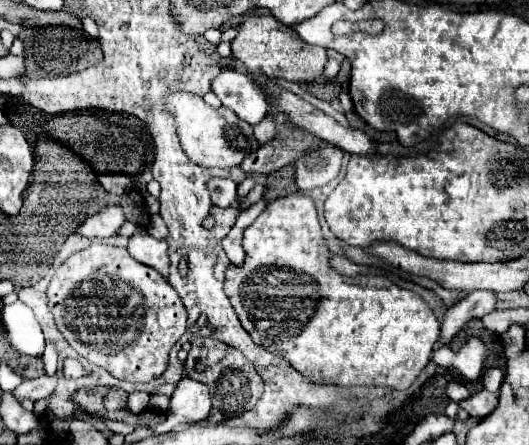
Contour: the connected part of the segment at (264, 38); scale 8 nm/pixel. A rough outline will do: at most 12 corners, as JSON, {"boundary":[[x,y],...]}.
{"boundary":[[251,16],[231,42],[251,74],[313,82],[325,48],[273,16]]}

